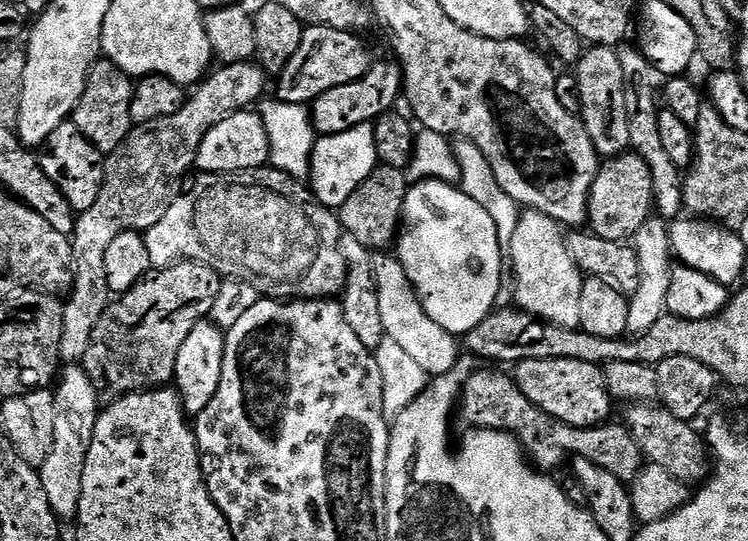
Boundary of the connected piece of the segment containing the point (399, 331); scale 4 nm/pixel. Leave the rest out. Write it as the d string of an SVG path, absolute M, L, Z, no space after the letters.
M376 254L372 257L372 266L376 269L376 297L378 311L382 314L382 326L385 337L394 339L406 353L410 354L429 377L435 378L447 372L457 371L462 353L462 344L453 333L442 330L430 314L426 314L416 297L410 278L402 262L392 254Z

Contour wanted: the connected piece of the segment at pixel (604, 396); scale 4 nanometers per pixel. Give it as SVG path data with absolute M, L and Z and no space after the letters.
M574 358L524 360L515 365L514 379L518 390L530 403L558 422L575 428L597 428L613 419L614 401L606 390L601 365L578 362Z

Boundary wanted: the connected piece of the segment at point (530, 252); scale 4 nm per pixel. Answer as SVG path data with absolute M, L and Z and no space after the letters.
M521 211L520 221L514 230L514 238L510 238L510 272L516 275L515 307L522 312L530 313L531 316L537 316L539 320L544 320L547 324L562 328L580 328L578 302L585 277L570 254L565 229L559 222L541 212Z

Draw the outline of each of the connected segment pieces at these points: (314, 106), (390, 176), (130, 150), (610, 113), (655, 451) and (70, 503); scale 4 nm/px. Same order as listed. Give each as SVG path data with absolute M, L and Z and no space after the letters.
M373 63L362 78L354 82L346 82L346 86L334 86L334 90L326 90L326 94L318 94L318 98L310 105L312 127L320 136L342 134L342 130L354 130L354 126L372 124L379 116L393 111L397 107L396 99L401 99L404 90L404 73L399 63Z
M377 166L370 178L366 178L366 182L362 182L362 186L358 186L358 190L354 190L354 194L350 194L350 198L346 198L344 205L338 209L341 229L347 235L358 238L358 242L362 242L362 246L369 250L391 249L388 247L391 244L393 247L397 243L398 233L402 227L404 199L409 187L405 173L401 169Z
M256 62L217 67L193 91L197 92L185 99L178 114L135 125L128 137L120 143L118 150L107 153L98 199L90 209L79 213L70 238L73 282L63 303L60 343L60 356L65 363L76 364L83 361L94 326L111 303L112 293L109 290L105 262L110 242L114 242L114 238L118 238L118 234L123 232L143 234L155 226L158 218L162 218L162 214L170 210L181 187L180 179L188 171L193 171L202 138L206 138L210 129L226 117L251 109L265 95L264 79L266 73Z
M593 45L581 56L574 68L579 84L582 106L579 110L581 124L601 158L623 156L632 147L630 142L630 118L626 118L624 73L618 51L611 45Z
M655 403L633 404L627 409L628 420L626 419L626 427L632 436L638 442L638 446L643 450L645 459L651 463L662 466L662 470L670 470L670 474L674 474L674 478L678 478L678 482L689 486L700 486L709 479L710 476L710 448L698 433L692 429L693 425L686 420L674 418L674 414L670 414L668 409L663 406L657 406Z
M68 366L59 373L58 383L54 388L56 437L52 443L52 452L38 471L42 478L42 490L46 490L46 498L50 498L54 514L64 522L71 521L75 517L82 498L82 474L86 470L86 454L96 433L96 418L102 408L102 404L96 399L98 399L97 390L83 367Z

